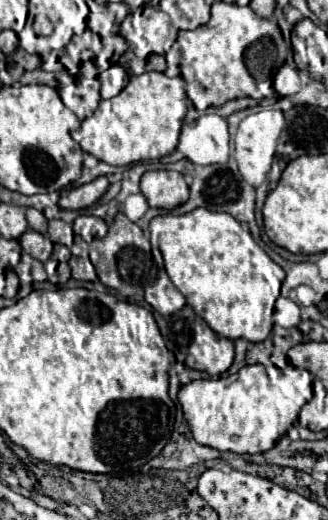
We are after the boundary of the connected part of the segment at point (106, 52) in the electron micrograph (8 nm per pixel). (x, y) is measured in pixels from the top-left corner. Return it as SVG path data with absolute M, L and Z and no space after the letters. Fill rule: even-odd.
M120 34L105 37L102 39L102 45L101 52L94 59L99 72L105 71L112 65L117 64L119 58L128 49L127 42Z

